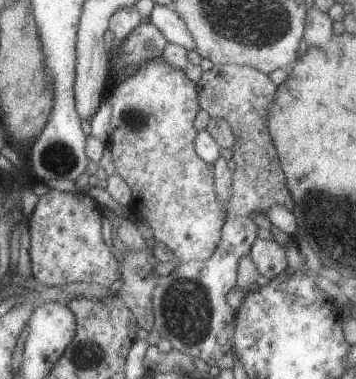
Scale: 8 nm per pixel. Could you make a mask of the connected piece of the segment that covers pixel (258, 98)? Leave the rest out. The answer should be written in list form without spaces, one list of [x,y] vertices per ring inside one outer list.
[[[213,64],[212,67],[203,71],[195,83],[199,109],[204,109],[210,118],[222,118],[228,122],[234,134],[234,143],[231,147],[232,160],[236,170],[232,174],[233,198],[228,208],[226,218],[248,216],[253,210],[265,213],[271,205],[281,205],[292,211],[292,196],[286,189],[285,177],[278,163],[278,155],[274,151],[272,139],[266,129],[266,109],[272,103],[272,97],[277,87],[265,73],[257,69],[236,64]]]

